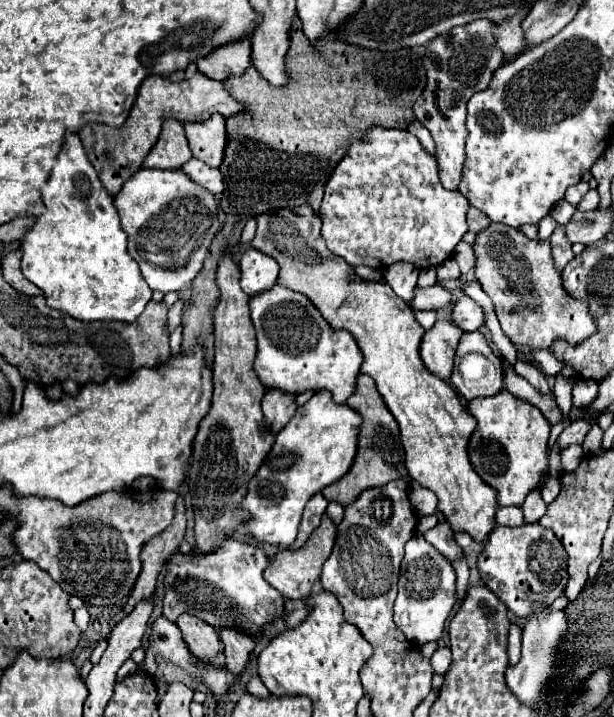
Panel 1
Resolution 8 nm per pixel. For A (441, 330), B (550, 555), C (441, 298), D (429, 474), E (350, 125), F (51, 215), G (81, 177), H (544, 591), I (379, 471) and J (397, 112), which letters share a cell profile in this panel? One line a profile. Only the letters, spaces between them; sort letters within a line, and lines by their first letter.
A
B H
C
D
E J
F G
I

